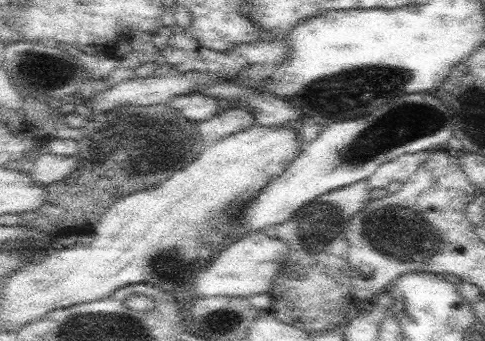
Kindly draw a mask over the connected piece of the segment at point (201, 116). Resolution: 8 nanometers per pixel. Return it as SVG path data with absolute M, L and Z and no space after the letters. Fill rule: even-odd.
M200 91L174 97L173 106L186 119L198 123L211 119L218 113L218 98L209 97Z

